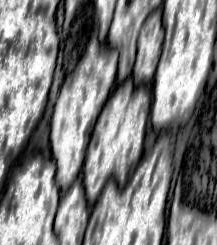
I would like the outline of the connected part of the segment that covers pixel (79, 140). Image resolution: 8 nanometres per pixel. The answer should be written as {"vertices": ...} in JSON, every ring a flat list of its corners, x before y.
{"vertices":[[93,40,87,44,85,54,79,58,75,70,67,72,67,76,63,78,63,84,53,108,53,116,51,116,51,136,49,136,51,154,57,164,55,178,61,190,67,190,71,182,77,178,77,174,81,172,93,124,115,86,117,56,119,56,117,50]]}

